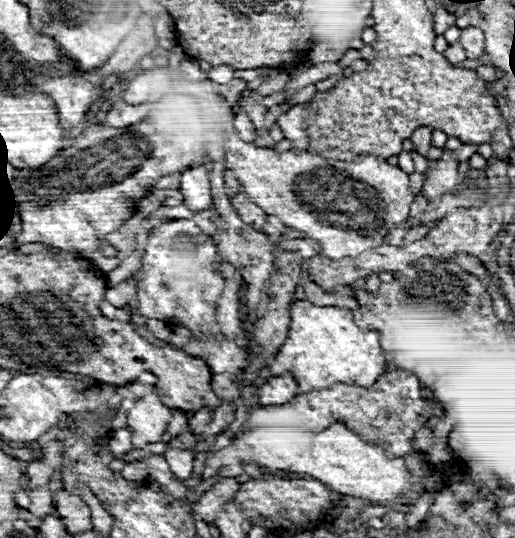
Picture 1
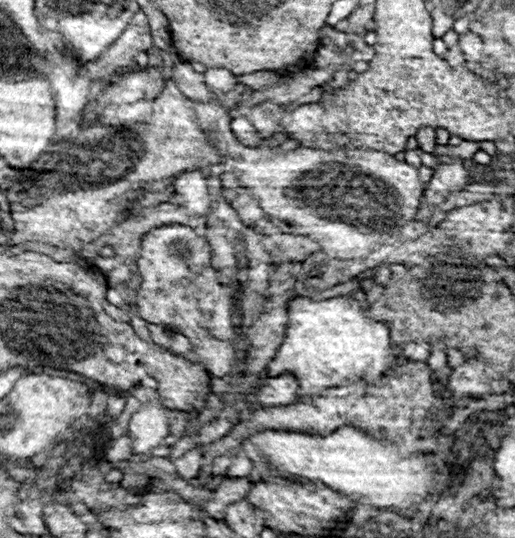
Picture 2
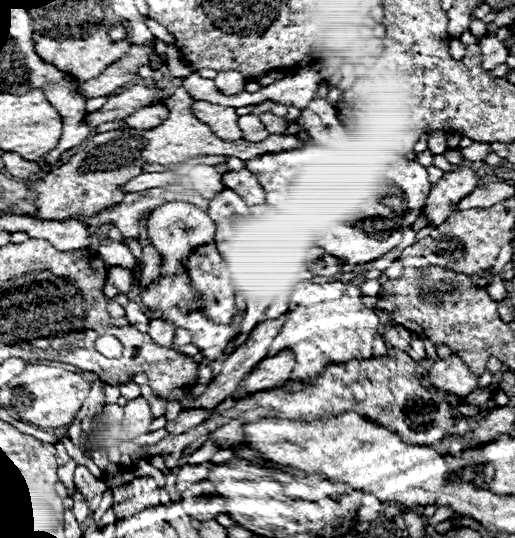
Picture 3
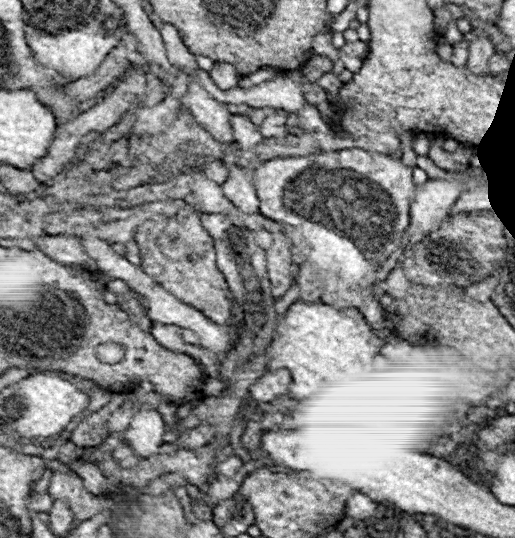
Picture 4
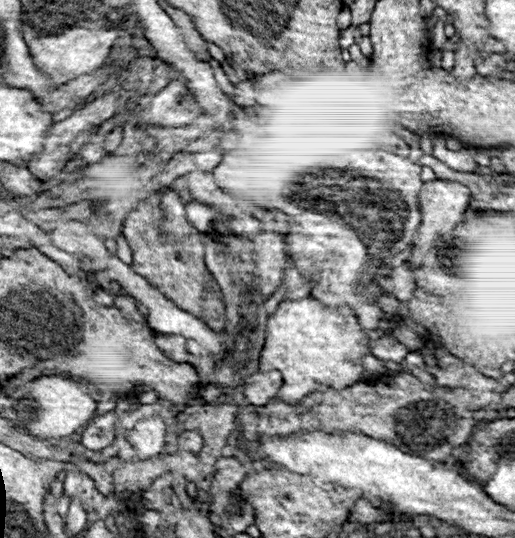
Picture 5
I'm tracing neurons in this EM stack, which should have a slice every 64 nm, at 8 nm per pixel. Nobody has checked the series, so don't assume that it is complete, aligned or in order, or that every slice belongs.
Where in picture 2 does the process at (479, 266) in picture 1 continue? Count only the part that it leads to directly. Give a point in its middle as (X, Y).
(502, 268)

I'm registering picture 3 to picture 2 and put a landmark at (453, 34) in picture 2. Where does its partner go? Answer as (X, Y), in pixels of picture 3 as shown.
(469, 35)

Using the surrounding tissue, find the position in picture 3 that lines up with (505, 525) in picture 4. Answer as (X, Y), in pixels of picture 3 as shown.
(499, 514)

